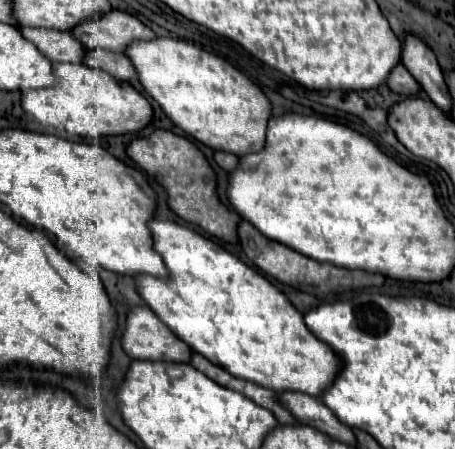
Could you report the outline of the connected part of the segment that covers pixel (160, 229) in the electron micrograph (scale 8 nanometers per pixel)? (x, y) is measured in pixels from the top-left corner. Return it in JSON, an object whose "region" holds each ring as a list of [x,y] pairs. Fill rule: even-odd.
{"region":[[[150,220],[148,228],[152,232],[154,250],[162,256],[168,276],[156,278],[148,274],[136,274],[134,286],[148,308],[194,352],[208,358],[212,364],[224,368],[232,376],[250,380],[258,386],[270,388],[274,392],[304,392],[310,396],[320,396],[340,370],[338,356],[320,342],[306,328],[300,312],[288,302],[288,298],[272,286],[262,274],[240,262],[236,256],[226,252],[220,244],[200,236],[198,232],[180,226],[172,220]]]}

